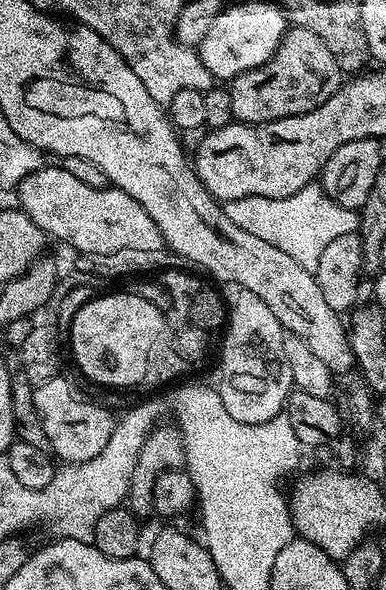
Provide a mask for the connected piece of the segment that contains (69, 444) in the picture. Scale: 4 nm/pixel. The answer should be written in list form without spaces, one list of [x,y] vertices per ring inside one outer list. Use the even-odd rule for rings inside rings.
[[[58,374],[34,387],[35,410],[43,422],[43,430],[47,430],[47,438],[51,438],[52,455],[66,464],[87,462],[87,458],[95,458],[95,454],[107,446],[113,433],[115,416],[101,404],[80,400],[63,377],[64,375]]]

